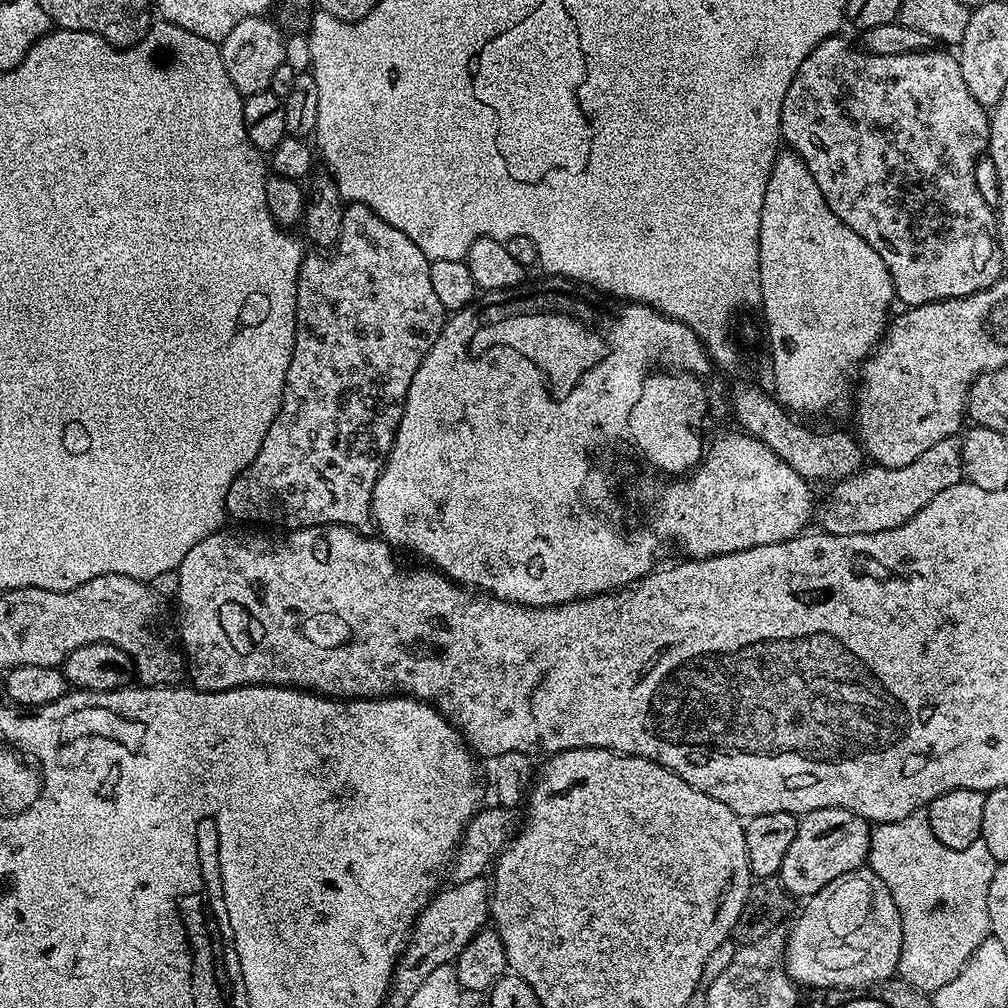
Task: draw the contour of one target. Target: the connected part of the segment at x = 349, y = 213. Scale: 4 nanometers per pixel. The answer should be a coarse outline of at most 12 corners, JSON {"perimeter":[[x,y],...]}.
{"perimeter":[[349,203],[305,255],[280,413],[227,515],[373,527],[446,313]]}

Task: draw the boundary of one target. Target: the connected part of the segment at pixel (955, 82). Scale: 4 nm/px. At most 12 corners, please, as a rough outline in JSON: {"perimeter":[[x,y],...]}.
{"perimeter":[[951,51],[798,66],[780,134],[904,306],[1001,279]]}

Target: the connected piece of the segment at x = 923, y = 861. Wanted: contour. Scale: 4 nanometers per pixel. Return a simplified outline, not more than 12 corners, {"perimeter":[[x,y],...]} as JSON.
{"perimeter":[[923,811],[872,831],[899,979],[933,994],[990,936],[998,861]]}

